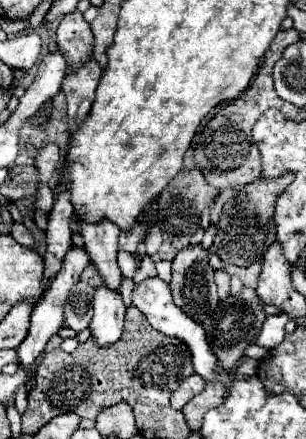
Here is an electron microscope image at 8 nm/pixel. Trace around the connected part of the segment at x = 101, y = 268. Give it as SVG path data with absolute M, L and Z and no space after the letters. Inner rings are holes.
M80 221L80 225L82 225L82 237L86 241L86 253L90 257L90 263L100 273L104 285L120 293L122 273L116 261L120 229L110 221L94 223L94 225Z

